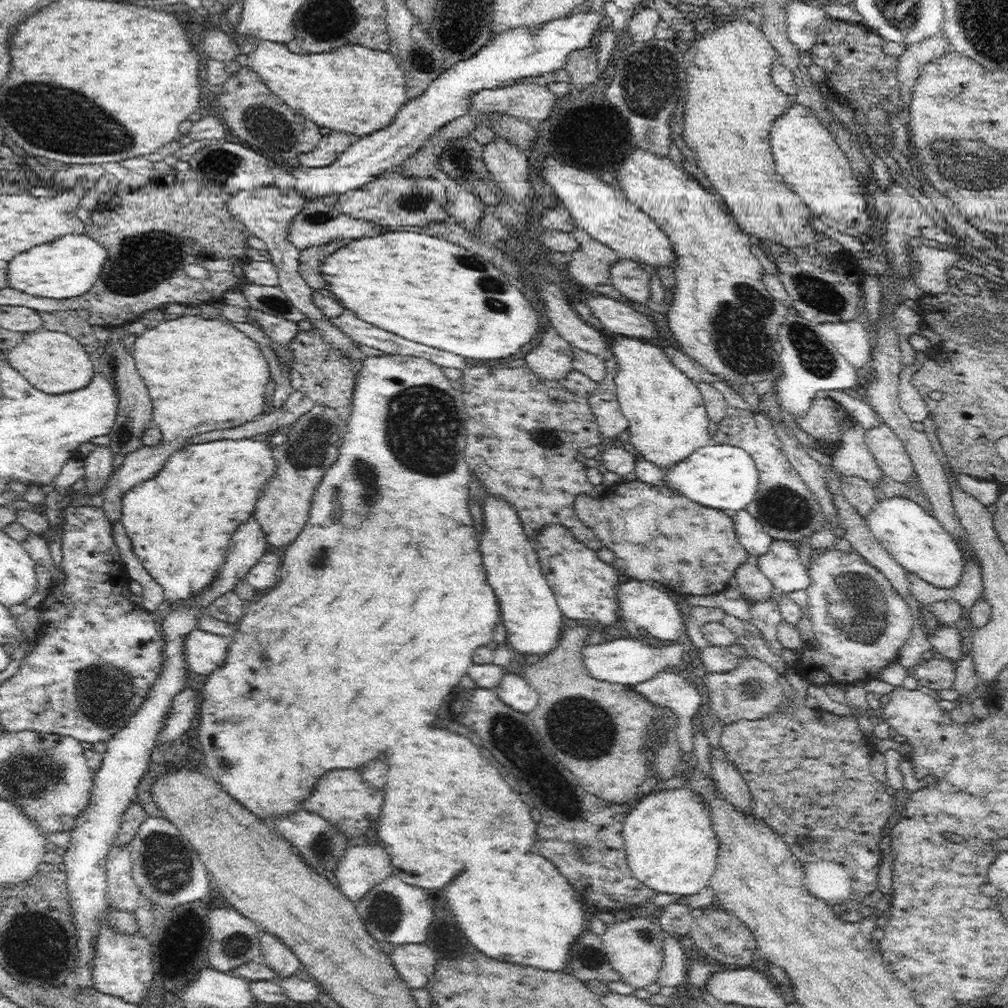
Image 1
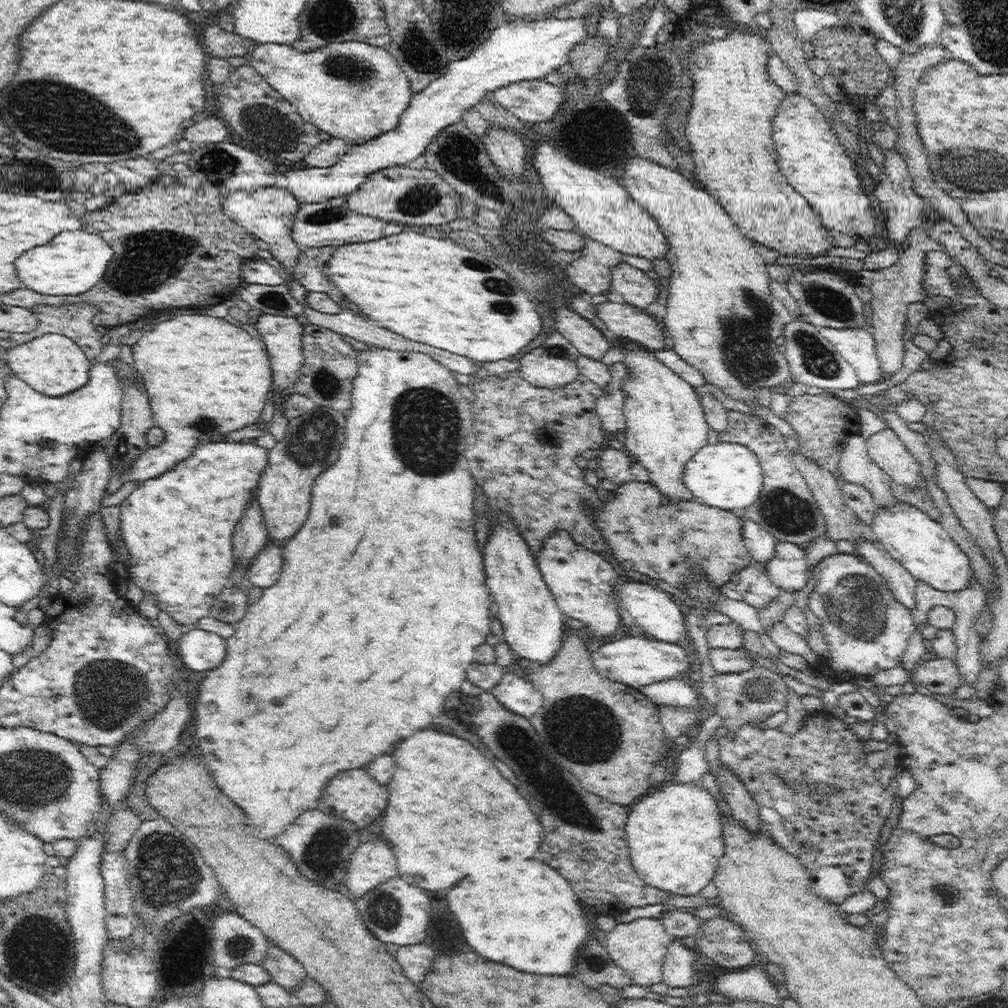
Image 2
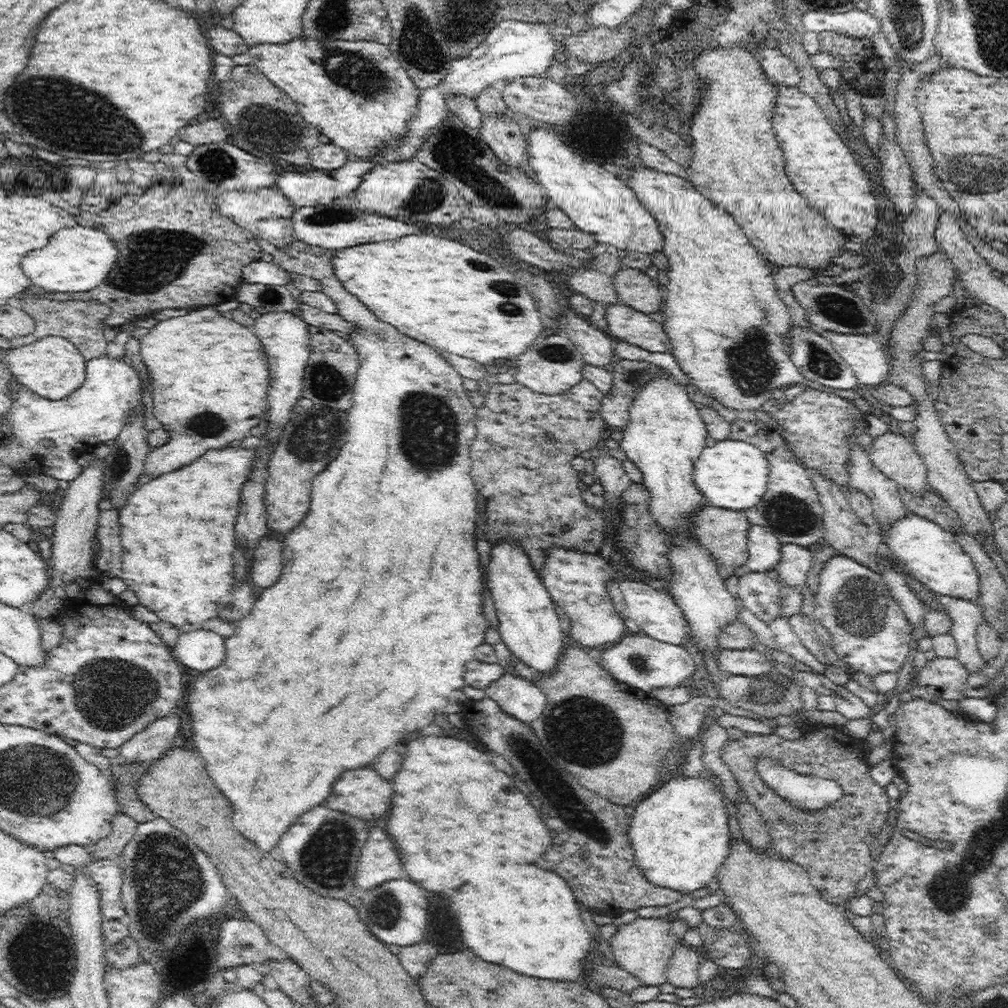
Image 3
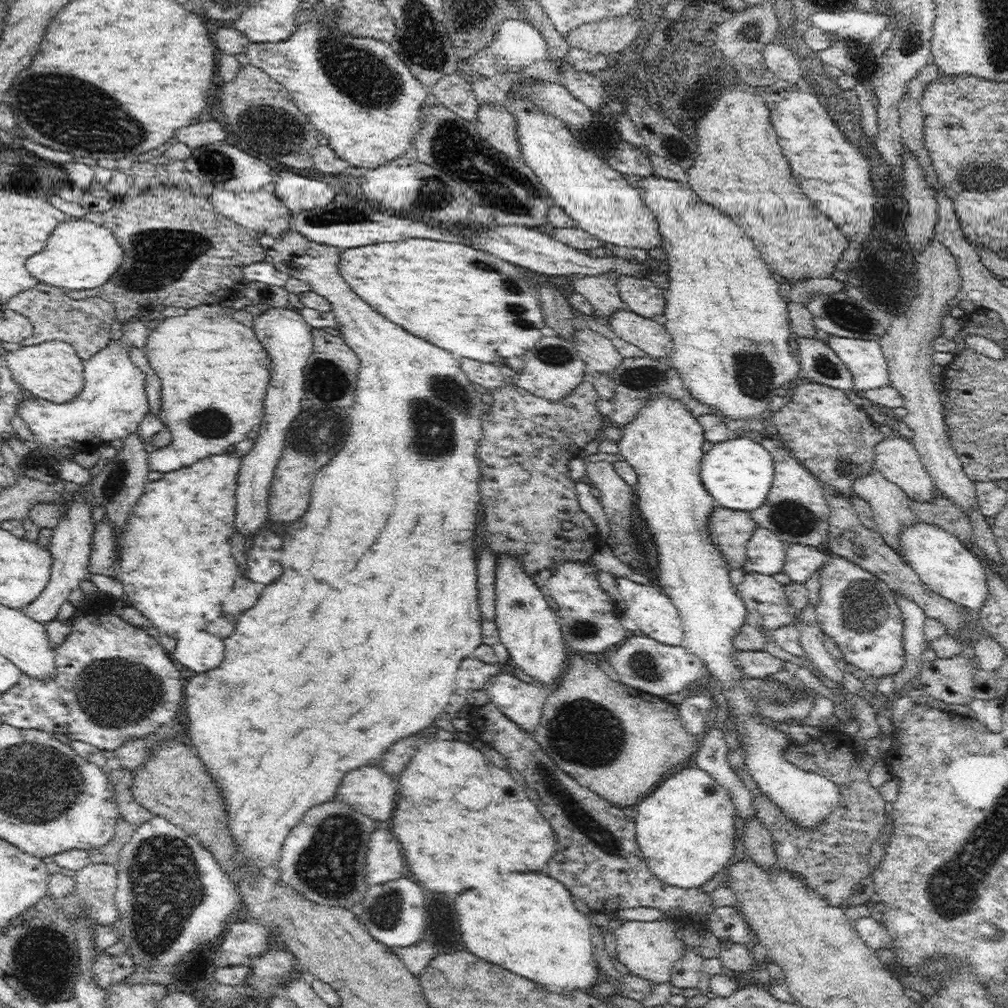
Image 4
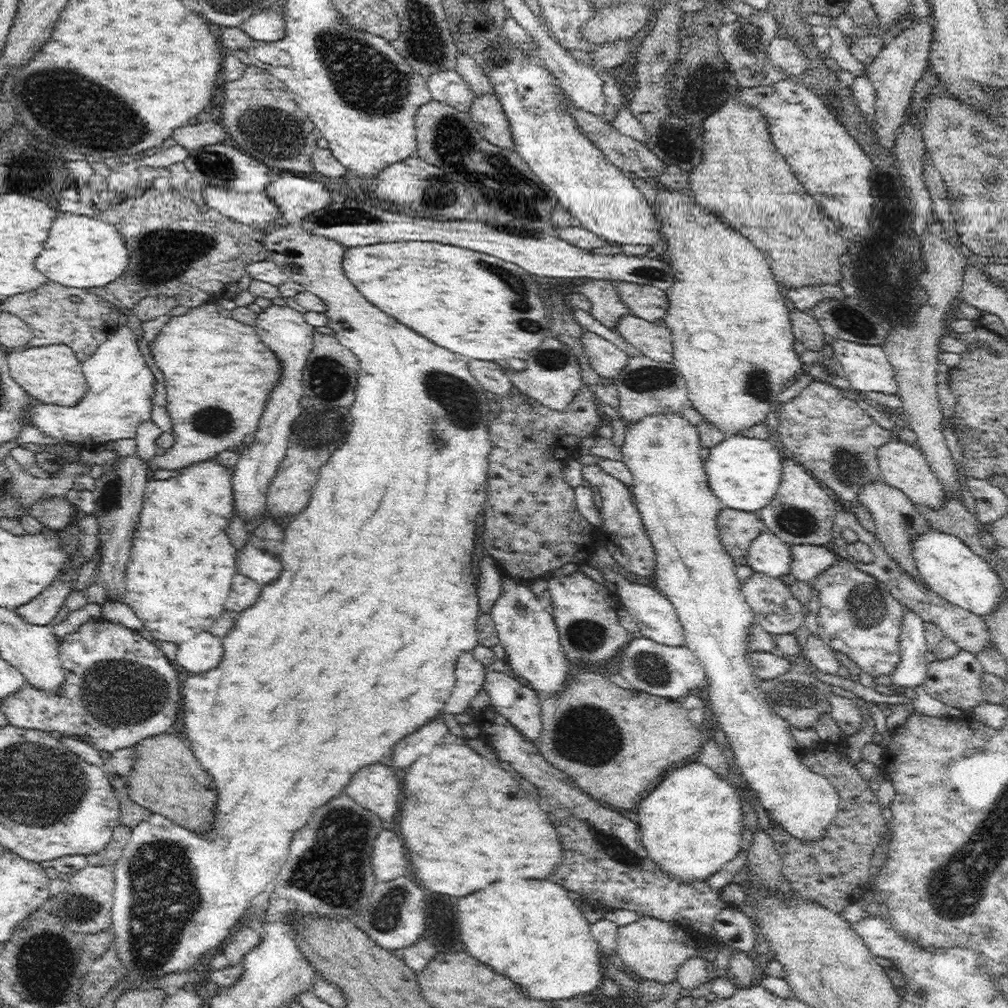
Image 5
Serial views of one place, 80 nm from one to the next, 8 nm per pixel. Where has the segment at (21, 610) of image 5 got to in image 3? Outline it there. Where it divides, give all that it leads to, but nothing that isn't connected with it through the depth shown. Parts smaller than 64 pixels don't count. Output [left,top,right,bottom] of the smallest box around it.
[27,459,126,619]

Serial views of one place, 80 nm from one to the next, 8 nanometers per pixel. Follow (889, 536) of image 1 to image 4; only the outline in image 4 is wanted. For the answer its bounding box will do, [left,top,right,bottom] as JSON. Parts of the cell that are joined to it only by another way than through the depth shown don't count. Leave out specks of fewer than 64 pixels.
[901,522,990,614]

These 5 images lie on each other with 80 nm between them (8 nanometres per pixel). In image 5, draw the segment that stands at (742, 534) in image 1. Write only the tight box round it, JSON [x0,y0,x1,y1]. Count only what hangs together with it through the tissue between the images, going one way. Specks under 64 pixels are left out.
[747,531,793,578]

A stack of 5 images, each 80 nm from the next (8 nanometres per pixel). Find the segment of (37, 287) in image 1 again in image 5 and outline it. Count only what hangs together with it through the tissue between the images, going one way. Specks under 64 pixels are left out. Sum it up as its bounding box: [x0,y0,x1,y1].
[37,211,131,288]

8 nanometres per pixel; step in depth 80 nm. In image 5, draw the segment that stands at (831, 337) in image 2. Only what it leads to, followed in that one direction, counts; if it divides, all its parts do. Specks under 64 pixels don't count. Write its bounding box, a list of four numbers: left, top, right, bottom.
[831,341,900,396]

